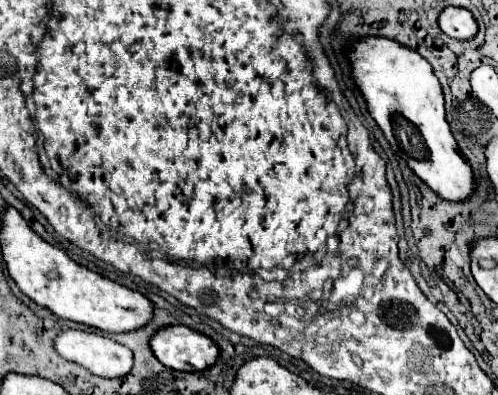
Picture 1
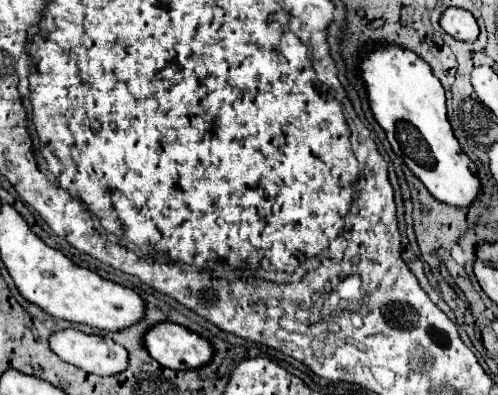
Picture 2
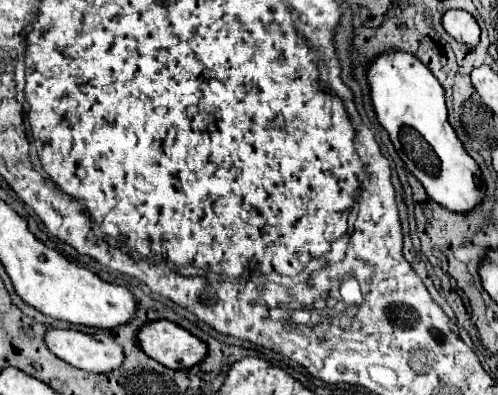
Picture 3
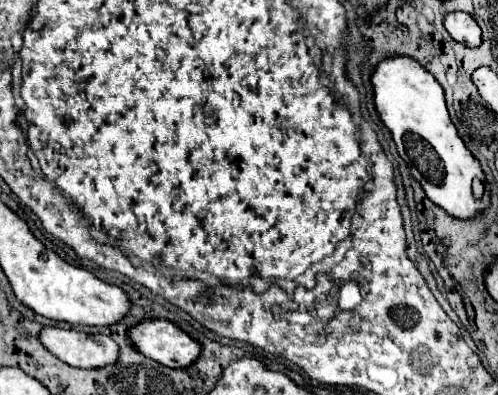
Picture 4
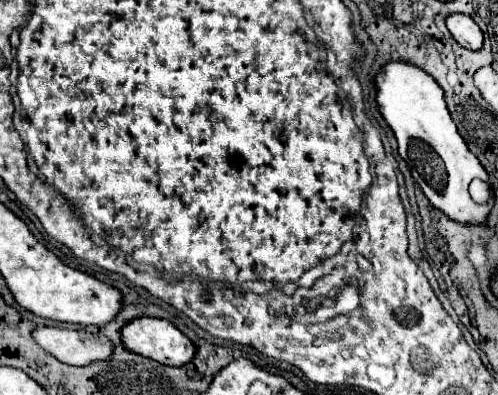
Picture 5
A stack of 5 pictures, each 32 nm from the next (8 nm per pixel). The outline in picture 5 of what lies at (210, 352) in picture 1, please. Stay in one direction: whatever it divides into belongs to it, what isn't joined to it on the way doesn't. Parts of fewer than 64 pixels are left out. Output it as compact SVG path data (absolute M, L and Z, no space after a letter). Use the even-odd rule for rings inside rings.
M138 318L124 326L122 342L128 350L166 366L188 364L196 346L172 322L160 318Z

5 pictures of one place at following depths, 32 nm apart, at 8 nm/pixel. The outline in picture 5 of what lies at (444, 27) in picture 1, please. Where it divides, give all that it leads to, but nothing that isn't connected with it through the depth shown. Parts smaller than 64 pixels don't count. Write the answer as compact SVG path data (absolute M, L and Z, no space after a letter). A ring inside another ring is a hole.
M450 14L446 18L446 28L450 30L452 38L462 44L468 50L480 50L482 48L482 30L468 14Z

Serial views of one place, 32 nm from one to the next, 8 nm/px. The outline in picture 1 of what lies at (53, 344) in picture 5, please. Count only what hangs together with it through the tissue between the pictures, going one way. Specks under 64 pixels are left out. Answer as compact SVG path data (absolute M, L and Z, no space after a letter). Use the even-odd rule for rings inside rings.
M66 330L54 340L54 346L62 358L82 364L102 378L122 378L134 366L132 350L102 332Z

